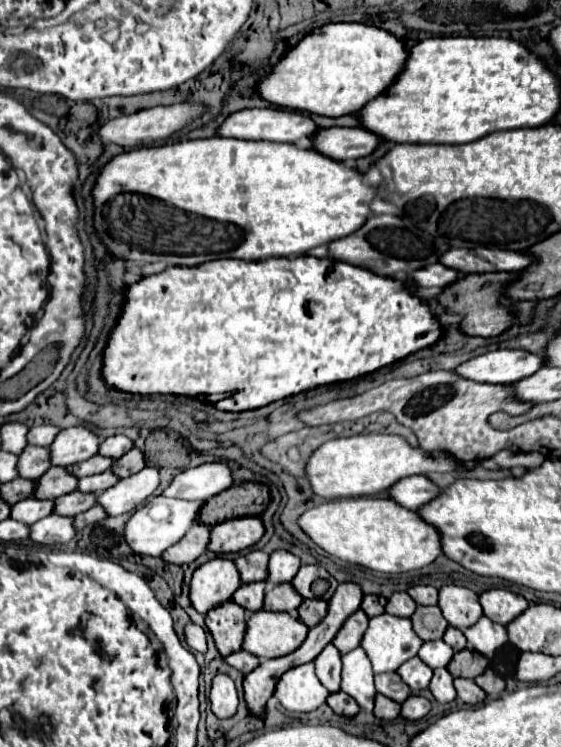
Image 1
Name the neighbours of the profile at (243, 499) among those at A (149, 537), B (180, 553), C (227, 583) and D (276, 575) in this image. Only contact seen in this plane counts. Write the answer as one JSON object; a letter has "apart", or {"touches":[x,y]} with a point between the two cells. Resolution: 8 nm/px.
{"A":{"touches":[198,511]},"B":{"touches":[204,523]},"C":"apart","D":"apart"}

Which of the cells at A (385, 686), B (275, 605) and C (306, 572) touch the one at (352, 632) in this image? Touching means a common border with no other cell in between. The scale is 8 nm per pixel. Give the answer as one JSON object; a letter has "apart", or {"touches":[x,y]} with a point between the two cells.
{"A":"apart","B":"apart","C":"apart"}

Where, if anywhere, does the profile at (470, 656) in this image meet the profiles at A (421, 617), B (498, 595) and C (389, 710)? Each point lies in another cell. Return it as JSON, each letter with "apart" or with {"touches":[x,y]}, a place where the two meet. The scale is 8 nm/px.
{"A":"apart","B":"apart","C":"apart"}

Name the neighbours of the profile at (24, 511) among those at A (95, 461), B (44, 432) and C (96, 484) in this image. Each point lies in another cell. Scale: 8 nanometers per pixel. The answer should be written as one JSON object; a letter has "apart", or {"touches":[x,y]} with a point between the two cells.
{"A":"apart","B":"apart","C":"apart"}

